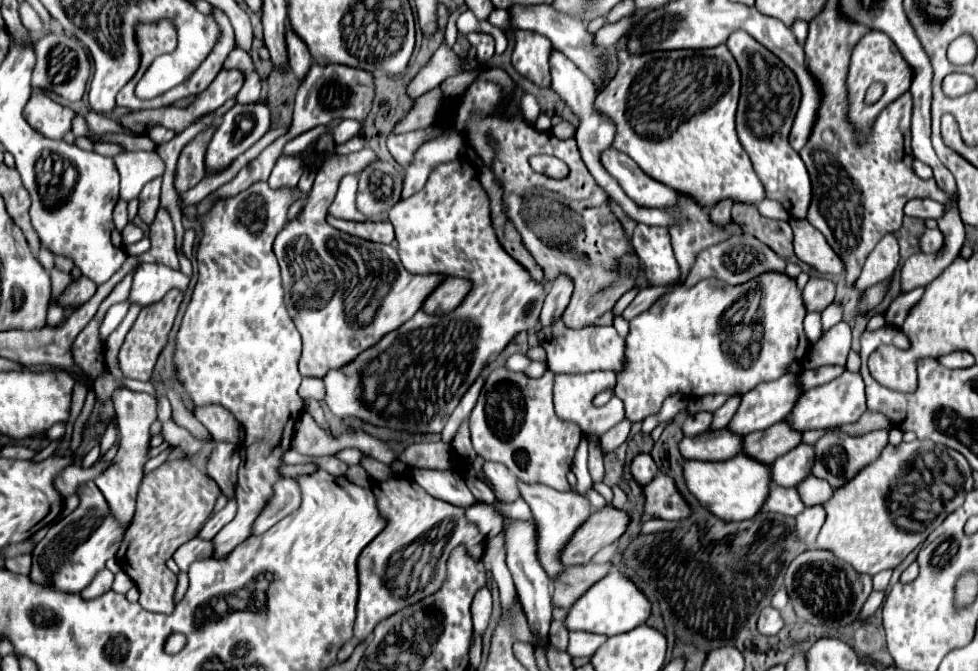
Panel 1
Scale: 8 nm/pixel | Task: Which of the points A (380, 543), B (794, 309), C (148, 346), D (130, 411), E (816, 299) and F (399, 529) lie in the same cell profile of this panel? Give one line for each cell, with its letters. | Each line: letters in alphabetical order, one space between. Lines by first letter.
A F
B
C
D
E

